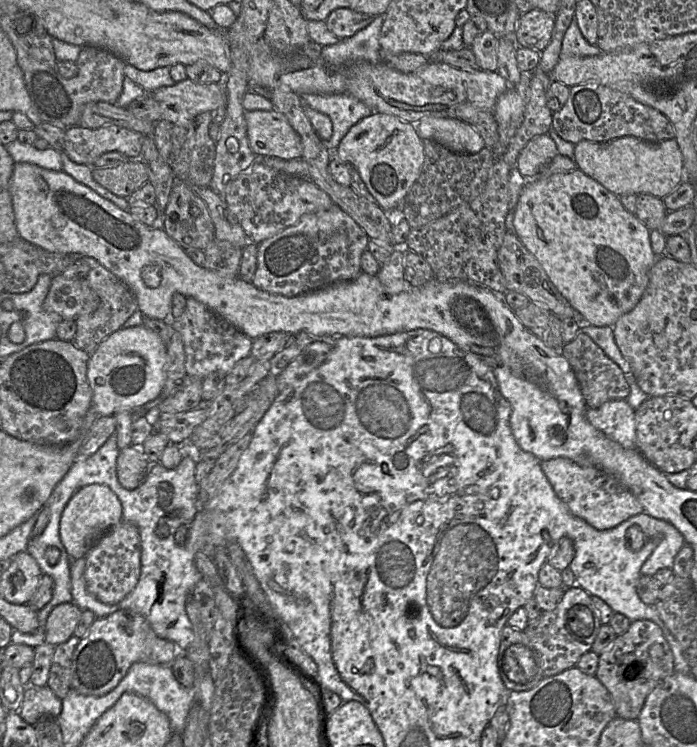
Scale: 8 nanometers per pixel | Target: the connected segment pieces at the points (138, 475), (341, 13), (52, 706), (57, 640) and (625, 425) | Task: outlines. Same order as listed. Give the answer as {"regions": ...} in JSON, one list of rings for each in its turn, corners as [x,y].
{"regions":[[[[131,444],[119,451],[116,461],[118,481],[126,489],[135,489],[145,479],[151,466],[142,449]]],[[[338,8],[325,20],[326,26],[336,37],[349,38],[368,26],[376,16],[359,13],[350,8]]],[[[25,686],[24,698],[18,711],[28,724],[35,725],[44,718],[57,718],[62,711],[62,699],[48,687]]],[[[74,602],[54,607],[46,621],[45,642],[54,646],[66,642],[74,634],[82,611]]],[[[611,400],[605,402],[598,408],[586,409],[586,419],[599,431],[610,439],[618,442],[625,448],[636,446],[636,422],[635,410],[628,404],[627,400]]]]}

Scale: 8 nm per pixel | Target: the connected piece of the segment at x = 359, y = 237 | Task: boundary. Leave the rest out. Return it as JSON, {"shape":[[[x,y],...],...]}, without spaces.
{"shape":[[[334,204],[330,209],[302,216],[298,222],[258,244],[257,270],[252,283],[259,289],[294,297],[358,276],[361,256],[368,249],[369,236],[345,211]]]}

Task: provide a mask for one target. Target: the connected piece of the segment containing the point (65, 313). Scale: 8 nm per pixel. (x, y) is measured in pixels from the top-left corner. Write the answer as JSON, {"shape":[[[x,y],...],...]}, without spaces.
{"shape":[[[60,274],[52,277],[43,309],[57,313],[62,319],[76,319],[79,315],[94,312],[99,304],[99,296],[86,278],[70,280]]]}

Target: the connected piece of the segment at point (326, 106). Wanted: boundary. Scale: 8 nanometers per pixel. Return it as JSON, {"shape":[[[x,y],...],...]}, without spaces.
{"shape":[[[348,93],[303,94],[301,99],[306,110],[311,108],[330,118],[333,133],[328,141],[324,141],[330,151],[337,149],[353,125],[372,113],[368,106]]]}

